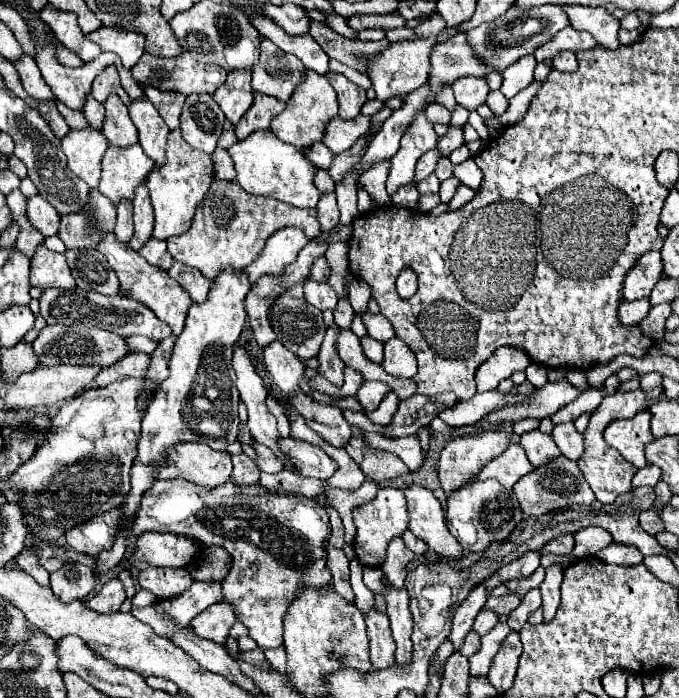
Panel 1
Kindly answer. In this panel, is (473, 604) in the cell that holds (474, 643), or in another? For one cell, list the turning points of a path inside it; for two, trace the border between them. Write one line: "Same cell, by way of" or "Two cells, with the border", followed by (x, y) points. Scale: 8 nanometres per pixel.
Two cells, with the border (458, 652), (460, 646), (464, 643), (464, 638), (468, 635), (468, 632), (470, 632), (471, 629), (473, 629)

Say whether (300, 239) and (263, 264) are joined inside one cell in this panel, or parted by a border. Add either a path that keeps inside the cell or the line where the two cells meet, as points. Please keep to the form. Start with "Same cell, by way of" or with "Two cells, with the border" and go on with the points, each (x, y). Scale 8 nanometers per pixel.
Same cell, by way of (282, 248)

